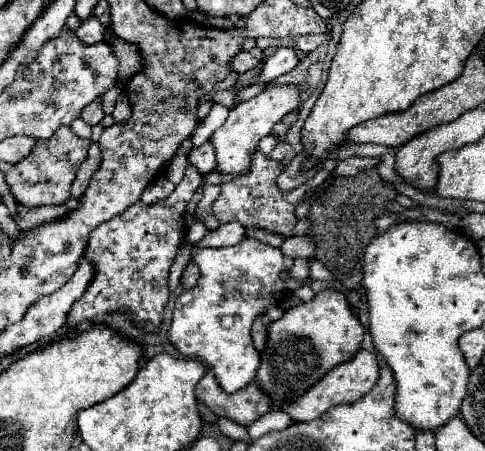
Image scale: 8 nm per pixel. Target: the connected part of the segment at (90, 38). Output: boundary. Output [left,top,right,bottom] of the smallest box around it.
[76,18,104,44]

